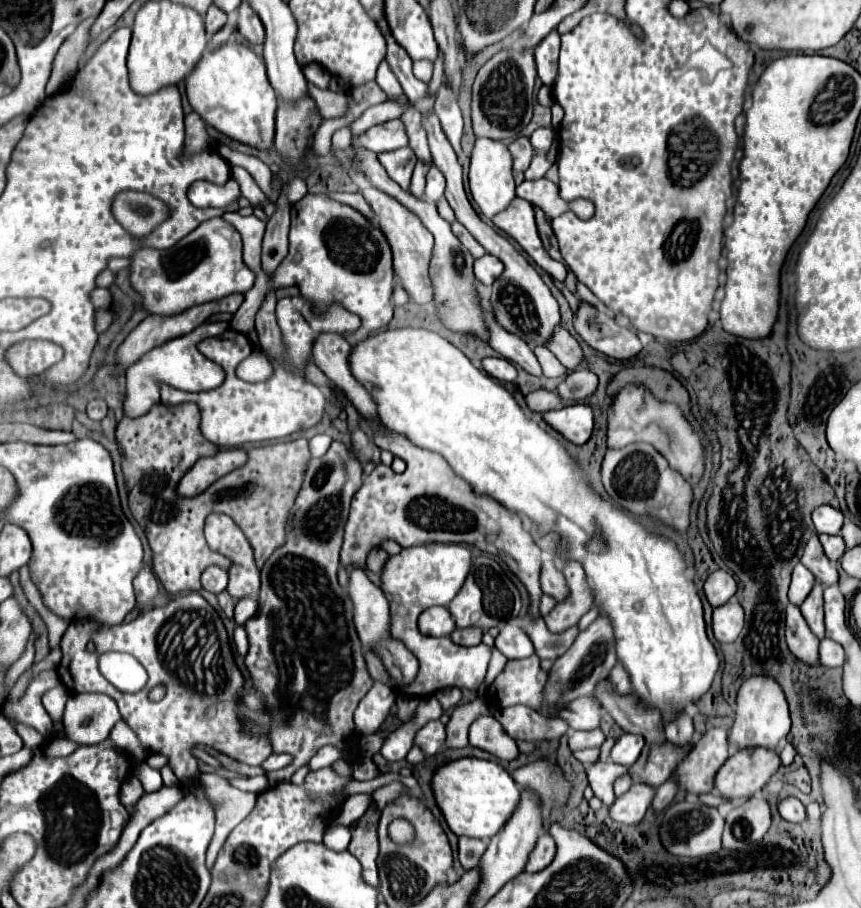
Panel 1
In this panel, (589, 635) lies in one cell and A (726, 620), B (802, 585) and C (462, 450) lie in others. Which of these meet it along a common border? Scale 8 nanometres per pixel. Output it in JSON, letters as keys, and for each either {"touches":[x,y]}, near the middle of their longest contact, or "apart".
{"A":"apart","B":"apart","C":{"touches":[613,633]}}

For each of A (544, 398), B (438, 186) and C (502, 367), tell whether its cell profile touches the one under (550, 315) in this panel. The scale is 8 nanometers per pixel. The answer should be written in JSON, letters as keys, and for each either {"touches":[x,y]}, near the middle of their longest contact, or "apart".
{"A":"apart","B":{"touches":[443,177]},"C":"apart"}

